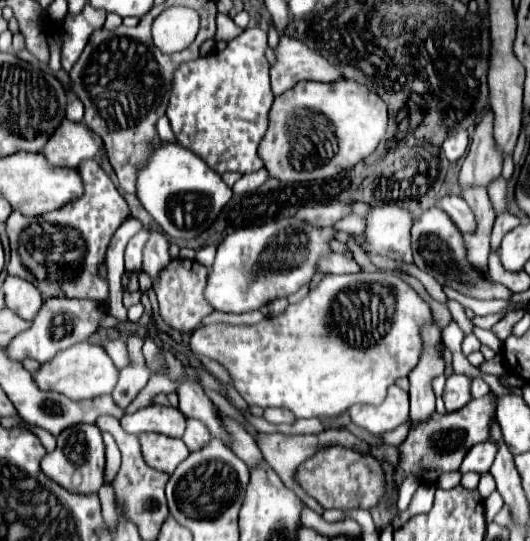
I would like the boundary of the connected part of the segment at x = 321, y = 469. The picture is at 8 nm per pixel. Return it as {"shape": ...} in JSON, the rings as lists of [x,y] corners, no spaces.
{"shape":[[[325,446],[317,450],[311,458],[307,458],[299,466],[299,470],[295,472],[295,480],[325,510],[327,508],[371,510],[381,502],[385,494],[385,472],[381,464],[373,456],[365,456],[343,446]]]}

